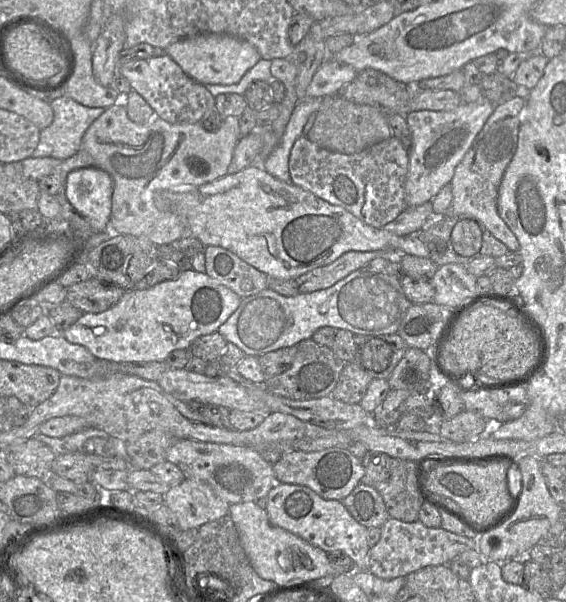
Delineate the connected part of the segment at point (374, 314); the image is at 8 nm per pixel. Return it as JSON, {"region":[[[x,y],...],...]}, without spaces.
{"region":[[[365,266],[323,290],[295,296],[283,296],[267,288],[241,298],[238,308],[219,327],[218,332],[227,342],[236,345],[245,356],[259,357],[278,349],[293,347],[302,340],[310,339],[316,330],[326,326],[337,330],[348,330],[354,335],[395,334],[410,306],[411,303],[402,290],[399,278],[386,273],[372,274]]]}

